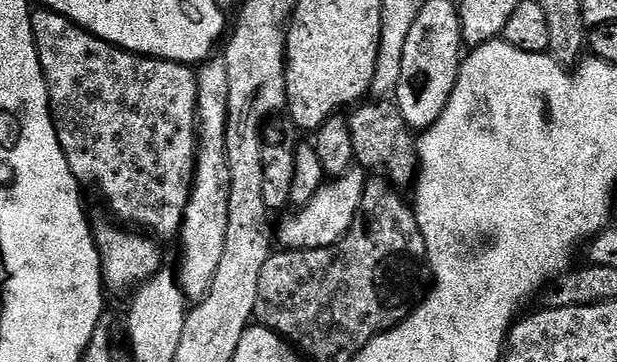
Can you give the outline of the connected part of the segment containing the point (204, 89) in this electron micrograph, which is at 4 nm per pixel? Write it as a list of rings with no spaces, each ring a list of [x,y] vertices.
[[[211,58],[198,65],[195,78],[197,86],[197,106],[195,114],[197,117],[197,147],[195,150],[195,161],[193,171],[193,183],[191,185],[191,196],[187,199],[187,205],[183,212],[183,225],[179,227],[177,243],[183,247],[183,257],[179,260],[177,279],[186,299],[198,302],[207,295],[211,288],[213,278],[217,274],[217,266],[225,254],[225,234],[229,226],[229,202],[227,194],[229,191],[228,181],[225,179],[227,166],[227,99],[229,98],[229,74],[222,59]]]

